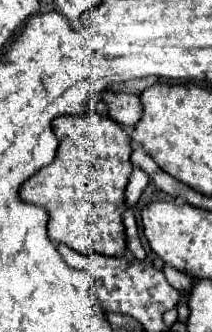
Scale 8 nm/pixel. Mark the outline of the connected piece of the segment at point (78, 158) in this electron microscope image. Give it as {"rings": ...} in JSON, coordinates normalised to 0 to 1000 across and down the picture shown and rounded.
{"rings":[[[288,346],[250,358],[278,443],[241,497],[137,533],[90,587],[127,611],[203,617],[231,636],[231,720],[373,762],[580,768],[590,696],[571,642],[590,630],[590,557],[618,527],[618,413],[495,346]]]}

